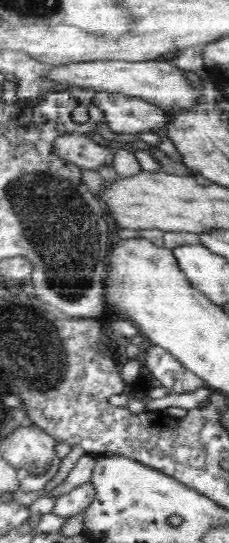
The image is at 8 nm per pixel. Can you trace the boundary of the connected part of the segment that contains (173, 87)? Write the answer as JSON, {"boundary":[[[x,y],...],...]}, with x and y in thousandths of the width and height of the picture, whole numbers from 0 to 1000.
{"boundary":[[[725,109],[668,112],[555,114],[541,110],[393,110],[349,116],[275,116],[218,120],[166,140],[175,149],[218,149],[223,155],[279,155],[389,162],[410,168],[524,171],[559,179],[638,184],[699,201],[742,201],[764,193],[821,197],[852,188],[860,177],[825,155],[795,145],[790,129]]]}

